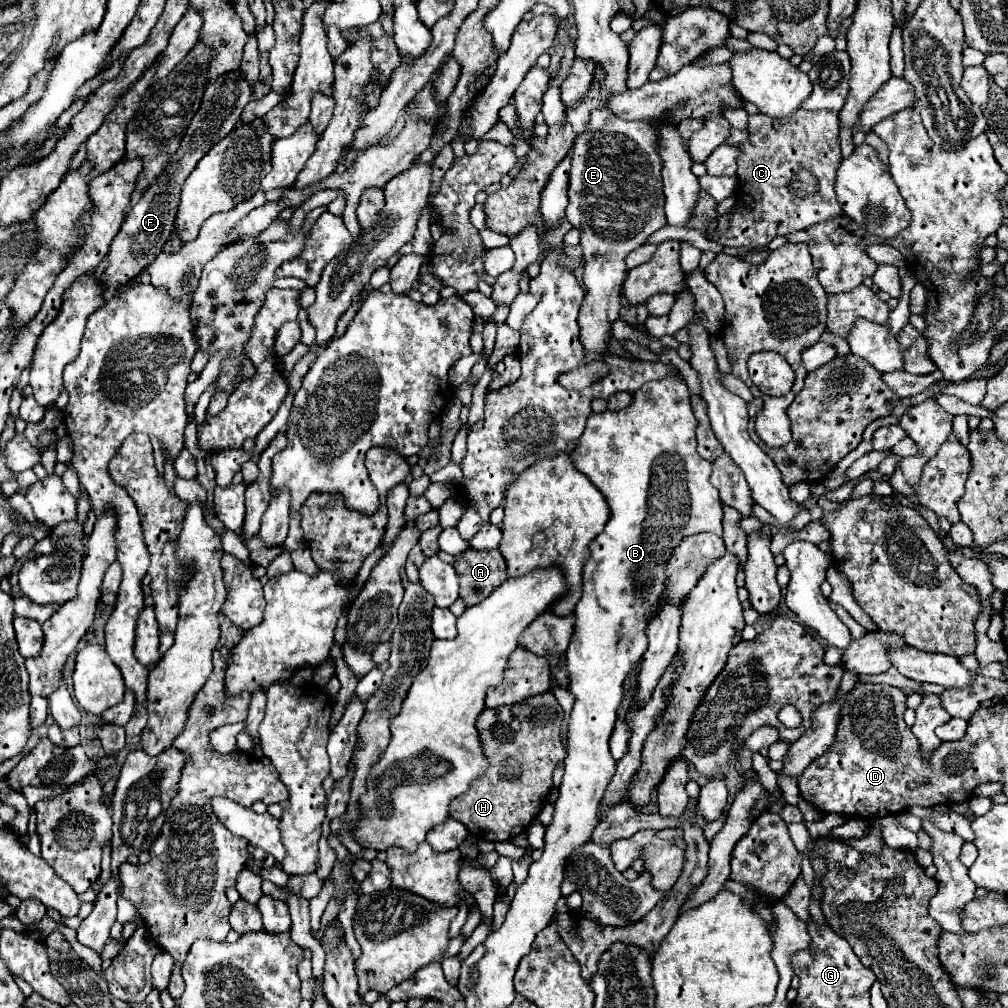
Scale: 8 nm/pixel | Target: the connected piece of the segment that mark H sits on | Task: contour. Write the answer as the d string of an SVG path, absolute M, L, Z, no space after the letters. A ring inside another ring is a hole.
M552 692L530 696L524 702L518 702L512 706L482 710L482 716L478 716L478 734L490 768L486 770L486 776L480 776L478 780L474 780L472 788L462 796L458 796L456 800L452 800L450 804L450 816L462 822L472 836L490 840L490 842L504 842L526 832L528 826L536 820L552 788L552 770L566 756L566 748L560 744L560 738L558 738L560 712L562 708L556 702Z

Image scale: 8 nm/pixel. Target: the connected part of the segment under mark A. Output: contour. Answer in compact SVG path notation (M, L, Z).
M468 548L454 556L454 570L460 576L460 598L466 606L474 606L490 596L506 578L506 564L498 550L478 552Z

